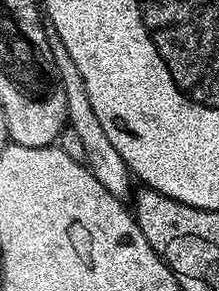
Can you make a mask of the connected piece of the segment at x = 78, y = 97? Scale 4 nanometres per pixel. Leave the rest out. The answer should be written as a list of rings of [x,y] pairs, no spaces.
[[[48,24],[45,25],[44,31],[46,32],[46,44],[50,44],[52,62],[58,68],[58,76],[62,80],[66,92],[68,125],[74,128],[74,132],[78,132],[78,136],[82,136],[82,145],[86,147],[88,170],[94,176],[94,180],[98,180],[98,184],[102,184],[102,188],[106,188],[106,192],[110,192],[110,196],[121,200],[127,199],[127,194],[129,193],[129,197],[134,190],[132,172],[129,170],[126,160],[122,160],[122,156],[118,156],[114,144],[110,144],[110,139],[106,137],[102,123],[98,121],[98,115],[90,104],[90,96],[86,96],[86,84],[82,84],[82,75],[78,73],[78,67],[70,57],[70,52],[66,52],[66,44],[62,44],[62,36],[58,36],[58,28]]]

